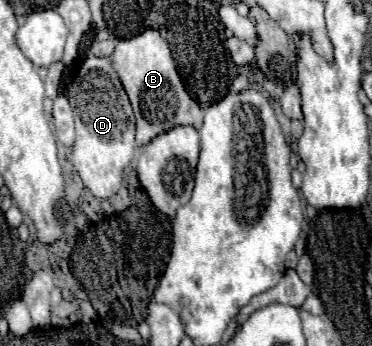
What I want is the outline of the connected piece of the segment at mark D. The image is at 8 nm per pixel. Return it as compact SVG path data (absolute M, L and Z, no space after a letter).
M88 55L68 89L68 101L76 115L72 165L82 183L100 199L108 199L120 189L124 169L130 165L136 151L132 107L116 71L110 69L112 61L108 57Z

